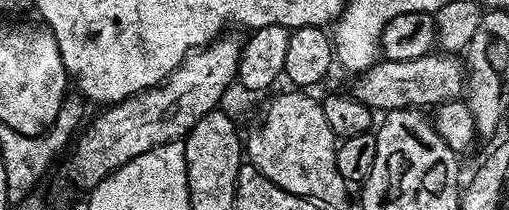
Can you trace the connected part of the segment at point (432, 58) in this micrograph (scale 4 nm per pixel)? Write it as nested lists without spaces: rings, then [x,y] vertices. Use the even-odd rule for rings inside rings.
[[[430,53],[415,57],[415,61],[391,61],[382,58],[353,83],[351,94],[374,112],[429,109],[434,105],[452,103],[465,91],[465,64],[453,53]]]

